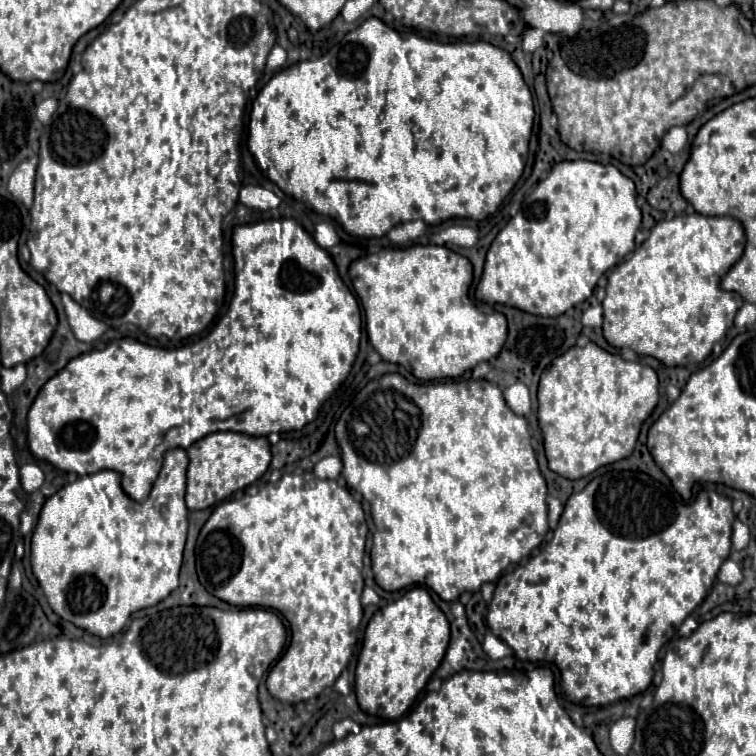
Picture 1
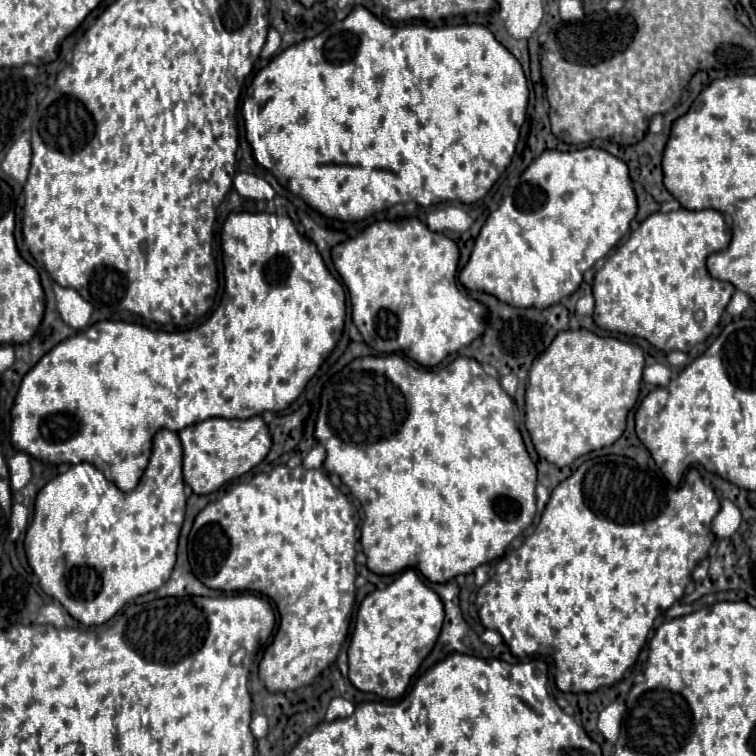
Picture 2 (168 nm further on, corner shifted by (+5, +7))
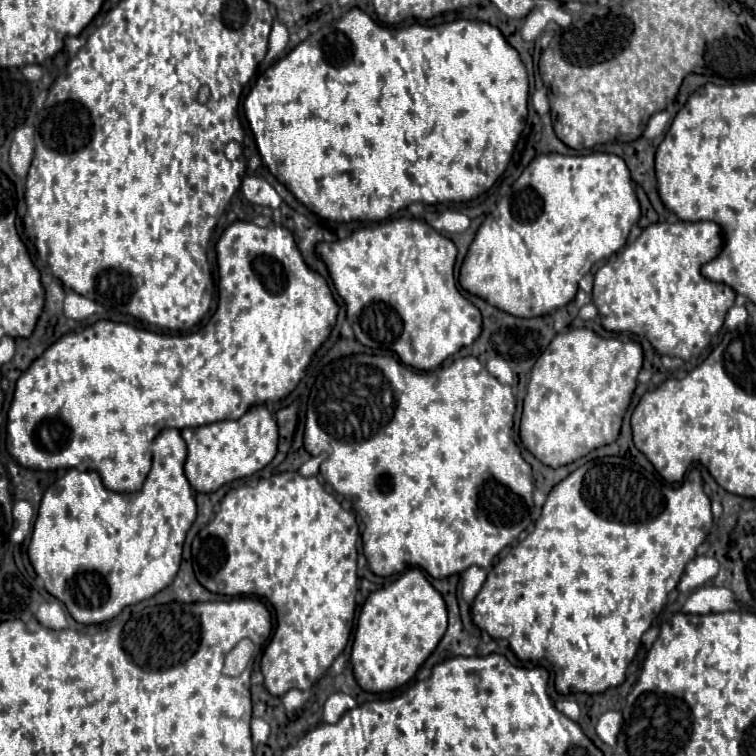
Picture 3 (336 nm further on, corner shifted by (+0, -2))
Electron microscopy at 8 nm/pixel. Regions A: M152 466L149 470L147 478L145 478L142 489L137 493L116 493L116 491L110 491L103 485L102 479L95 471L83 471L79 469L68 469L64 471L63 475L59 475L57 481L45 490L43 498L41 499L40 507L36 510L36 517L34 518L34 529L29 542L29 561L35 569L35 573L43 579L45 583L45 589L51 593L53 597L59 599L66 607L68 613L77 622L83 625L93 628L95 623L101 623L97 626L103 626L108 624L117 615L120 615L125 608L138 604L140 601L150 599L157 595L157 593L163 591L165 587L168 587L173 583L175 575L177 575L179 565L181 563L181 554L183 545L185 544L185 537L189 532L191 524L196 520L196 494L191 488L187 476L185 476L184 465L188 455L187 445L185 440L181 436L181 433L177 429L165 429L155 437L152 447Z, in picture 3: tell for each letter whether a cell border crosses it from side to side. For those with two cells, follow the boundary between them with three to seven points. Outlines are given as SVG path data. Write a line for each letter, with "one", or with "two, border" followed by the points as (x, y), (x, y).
A: one

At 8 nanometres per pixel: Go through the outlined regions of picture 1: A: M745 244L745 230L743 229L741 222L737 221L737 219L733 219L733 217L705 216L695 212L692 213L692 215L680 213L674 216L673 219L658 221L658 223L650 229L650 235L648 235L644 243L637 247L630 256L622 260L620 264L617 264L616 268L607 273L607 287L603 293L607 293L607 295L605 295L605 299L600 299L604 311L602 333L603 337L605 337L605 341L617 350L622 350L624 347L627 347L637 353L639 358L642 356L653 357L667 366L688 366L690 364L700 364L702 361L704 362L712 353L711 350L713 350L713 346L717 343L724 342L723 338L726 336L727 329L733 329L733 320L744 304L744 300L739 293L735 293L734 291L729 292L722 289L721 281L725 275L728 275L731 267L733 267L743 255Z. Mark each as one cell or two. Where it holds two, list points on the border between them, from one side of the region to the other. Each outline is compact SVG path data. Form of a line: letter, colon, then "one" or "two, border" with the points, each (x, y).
A: one

